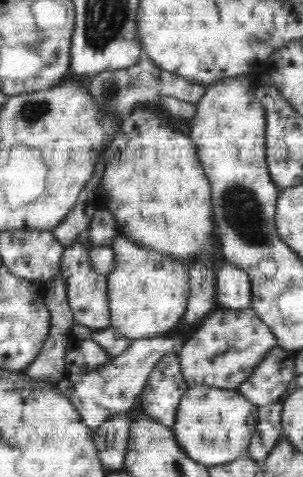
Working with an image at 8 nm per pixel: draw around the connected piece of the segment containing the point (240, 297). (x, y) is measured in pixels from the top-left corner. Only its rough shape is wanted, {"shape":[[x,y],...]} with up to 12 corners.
{"shape":[[224,261],[215,275],[218,309],[251,305],[251,280]]}

